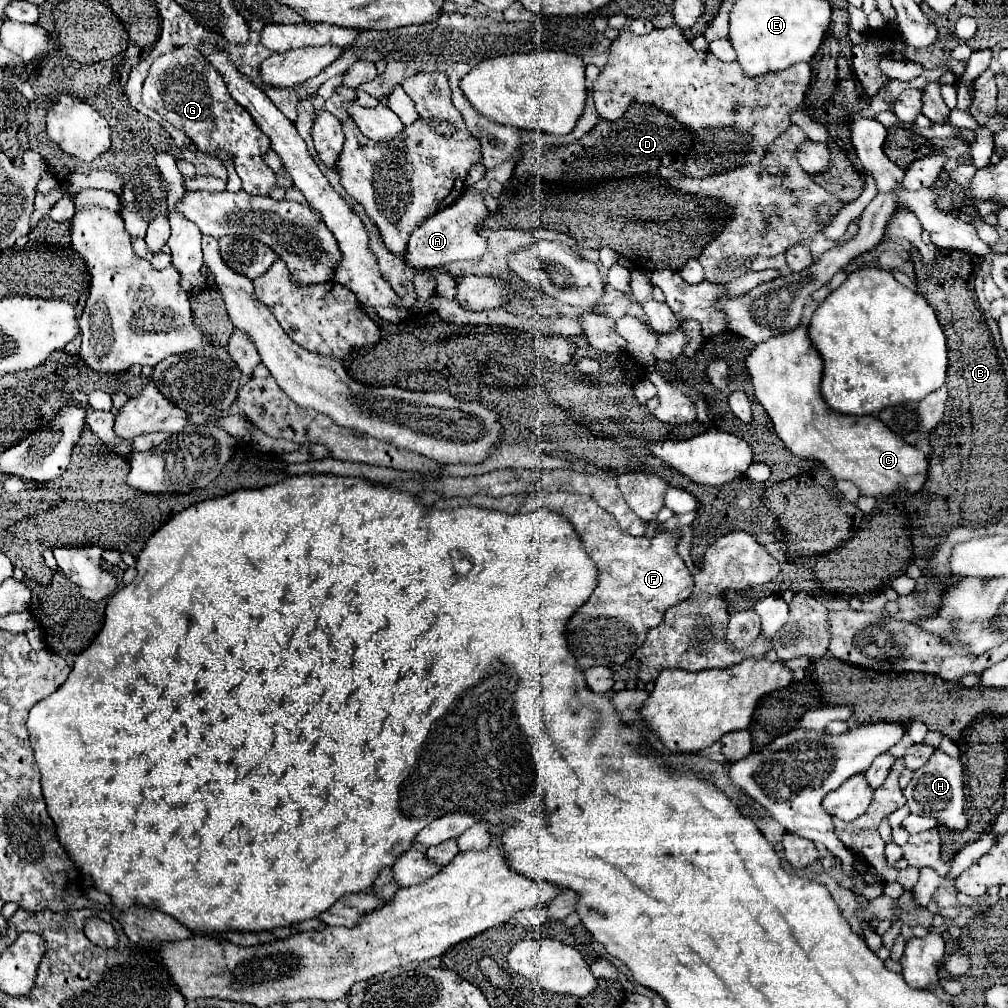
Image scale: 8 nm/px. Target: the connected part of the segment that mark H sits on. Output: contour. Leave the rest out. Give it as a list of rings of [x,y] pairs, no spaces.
[[[936,751],[924,767],[914,771],[908,787],[904,789],[904,797],[912,815],[932,817],[950,831],[962,831],[966,827],[966,817],[964,817],[966,801],[964,801],[964,781],[962,781],[960,759],[954,759],[954,757],[948,757],[946,753]]]

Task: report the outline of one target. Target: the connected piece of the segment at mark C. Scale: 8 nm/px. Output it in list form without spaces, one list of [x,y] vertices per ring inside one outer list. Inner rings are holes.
[[[800,325],[798,329],[772,337],[770,341],[754,347],[754,351],[746,359],[748,373],[752,377],[754,393],[760,393],[760,405],[770,415],[774,429],[778,437],[784,441],[784,445],[802,459],[812,459],[822,463],[836,481],[852,481],[858,485],[860,493],[866,497],[890,497],[900,491],[906,491],[908,495],[916,495],[922,491],[926,479],[928,479],[928,457],[914,445],[906,443],[900,435],[890,431],[878,417],[872,415],[842,415],[836,413],[826,405],[820,393],[820,379],[822,379],[822,359],[818,351],[810,345],[806,327]]]

